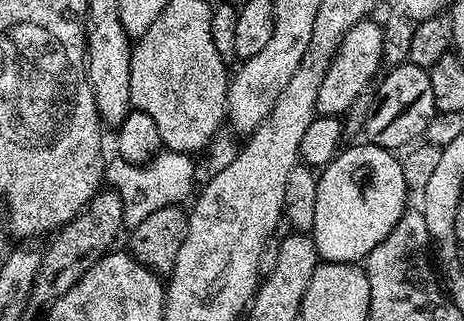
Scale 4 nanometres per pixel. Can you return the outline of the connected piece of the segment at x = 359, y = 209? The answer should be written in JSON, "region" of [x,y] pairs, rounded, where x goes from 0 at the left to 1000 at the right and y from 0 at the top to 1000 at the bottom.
{"region":[[[800,445],[784,452],[759,452],[750,467],[726,474],[724,486],[696,517],[694,536],[681,555],[685,607],[677,639],[677,695],[668,717],[668,735],[681,760],[681,779],[698,813],[754,813],[776,819],[791,804],[797,782],[858,695],[864,667],[871,664],[875,629],[884,614],[875,564],[866,558],[864,492],[851,474],[825,464]]]}

